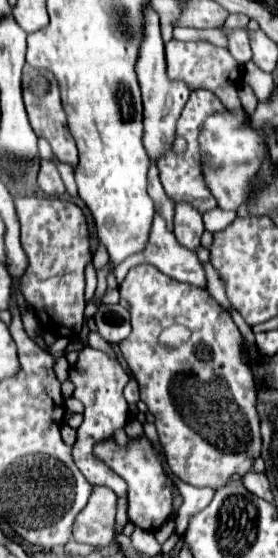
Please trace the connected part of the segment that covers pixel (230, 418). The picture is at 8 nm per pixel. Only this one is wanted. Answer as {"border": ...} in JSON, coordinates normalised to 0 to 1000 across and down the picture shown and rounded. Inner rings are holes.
{"border":[[[525,471],[475,478],[424,522],[432,532],[468,543],[475,565],[475,597],[432,611],[432,629],[504,690],[511,719],[561,747],[568,783],[583,801],[597,797],[590,812],[612,841],[662,866],[770,876],[806,869],[835,851],[892,848],[942,812],[935,747],[921,737],[921,694],[892,636],[878,633],[878,608],[827,561],[806,557],[741,518],[640,507]],[[633,579],[683,590],[683,608],[640,622],[583,618],[568,608],[576,597]]]}

